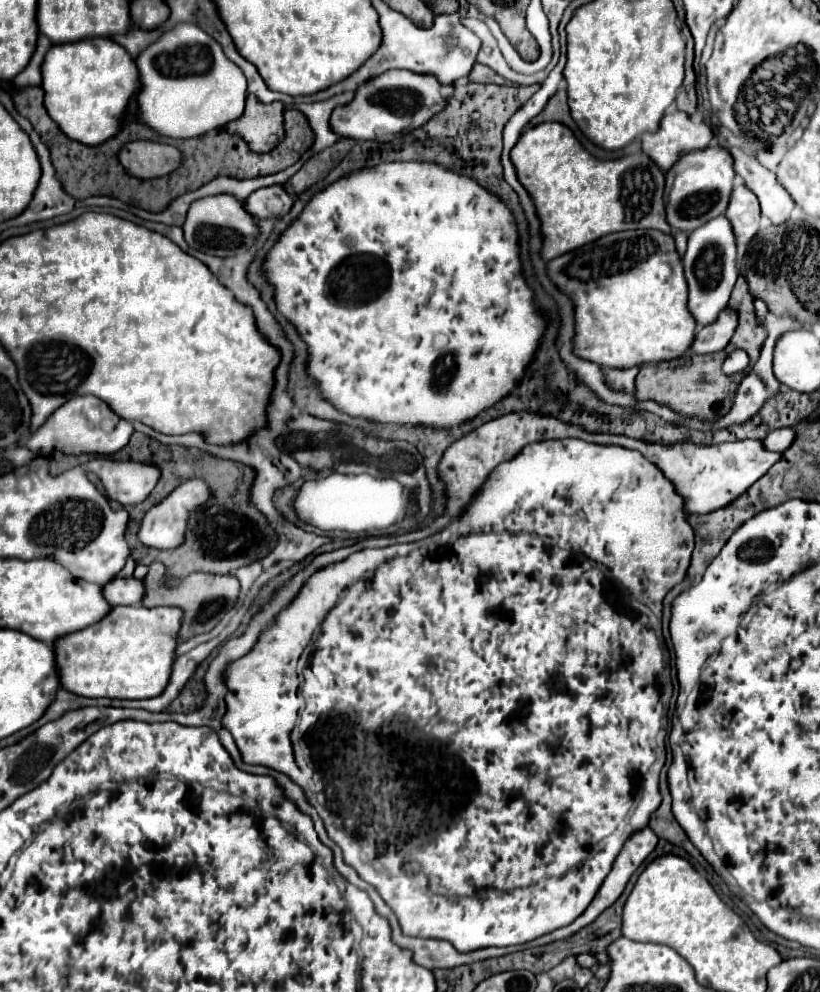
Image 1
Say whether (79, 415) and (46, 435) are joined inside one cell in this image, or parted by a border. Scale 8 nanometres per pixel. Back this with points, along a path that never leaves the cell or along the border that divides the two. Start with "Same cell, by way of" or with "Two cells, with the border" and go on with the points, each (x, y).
Same cell, by way of (63, 422)

